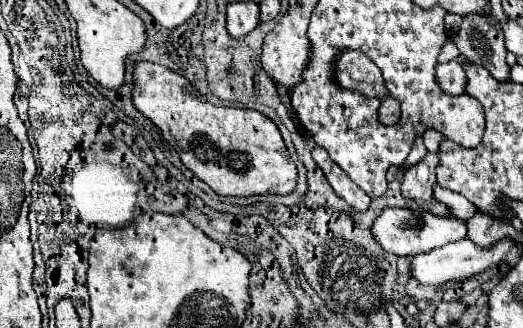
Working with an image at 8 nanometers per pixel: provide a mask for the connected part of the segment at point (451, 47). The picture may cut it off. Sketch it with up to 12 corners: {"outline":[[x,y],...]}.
{"outline":[[452,37],[442,45],[440,63],[452,61],[460,55]]}

